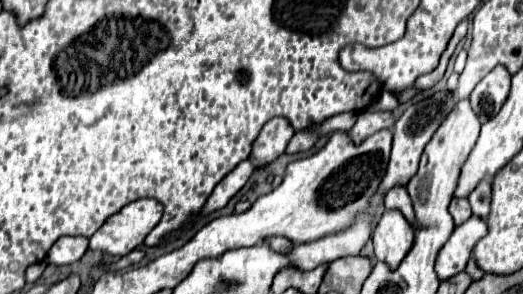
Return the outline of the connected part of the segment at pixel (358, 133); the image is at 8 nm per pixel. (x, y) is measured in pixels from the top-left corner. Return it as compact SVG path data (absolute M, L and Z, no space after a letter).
M362 112L354 124L354 128L348 130L348 136L352 138L354 144L360 144L364 138L372 136L374 132L382 128L392 128L394 118L392 112Z

